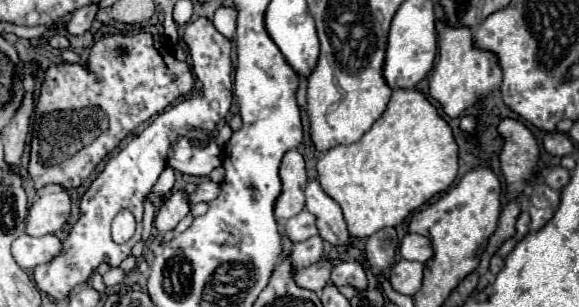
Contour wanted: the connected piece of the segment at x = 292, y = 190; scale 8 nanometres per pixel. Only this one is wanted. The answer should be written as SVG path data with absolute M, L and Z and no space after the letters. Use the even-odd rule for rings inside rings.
M290 149L282 163L280 163L280 179L282 179L282 193L276 201L276 217L290 219L296 217L304 209L304 187L308 183L306 177L306 163L298 149Z

